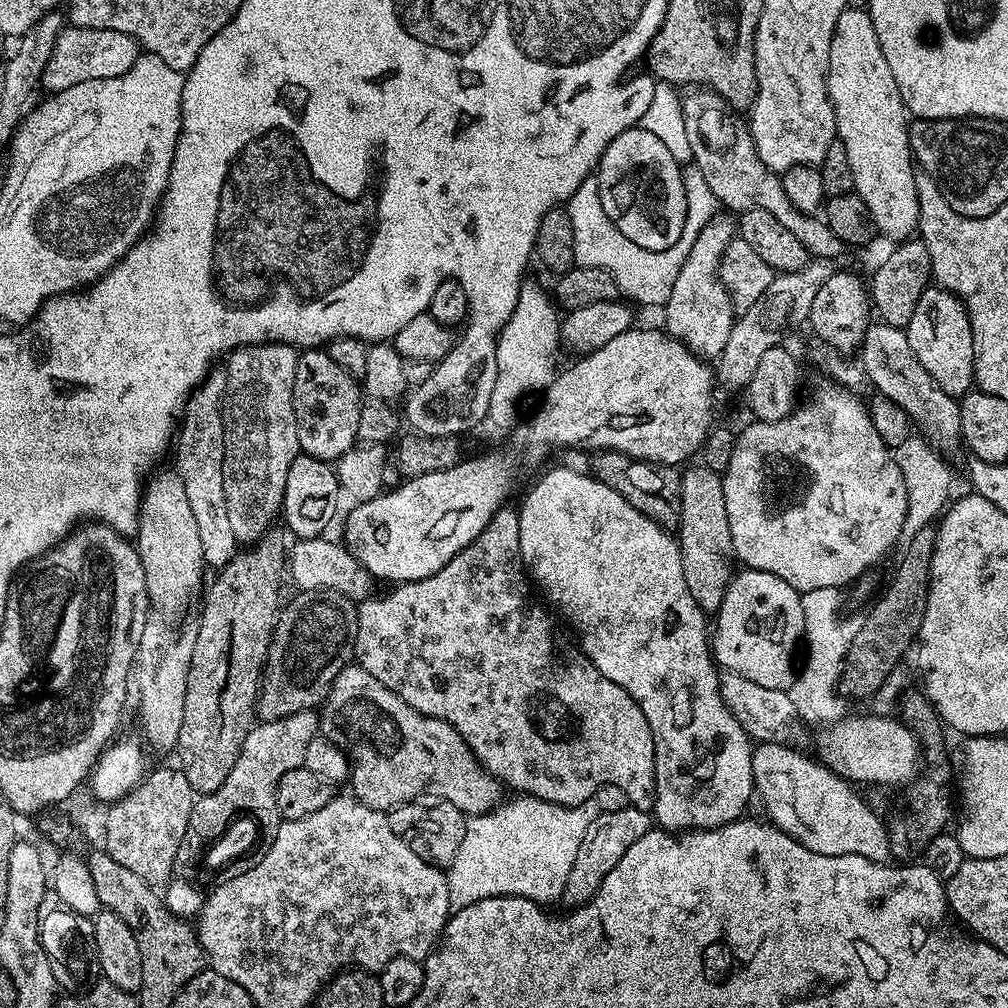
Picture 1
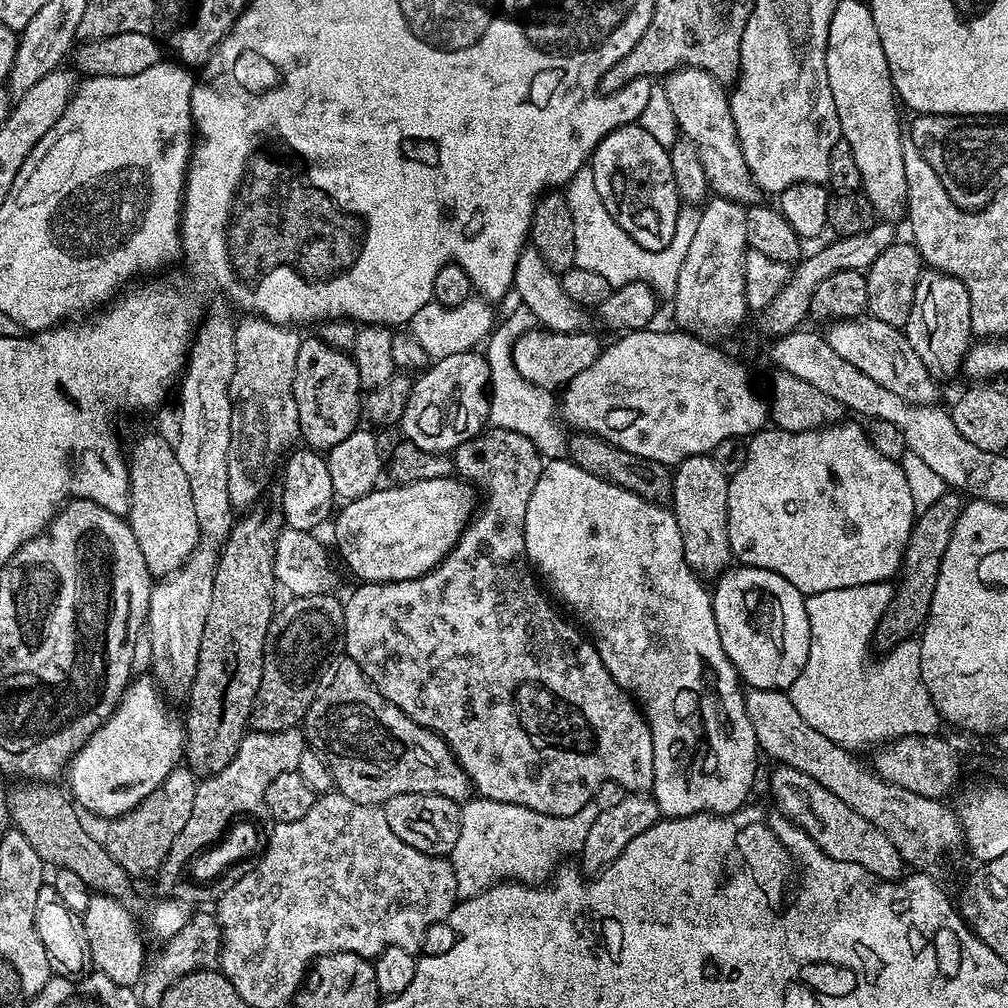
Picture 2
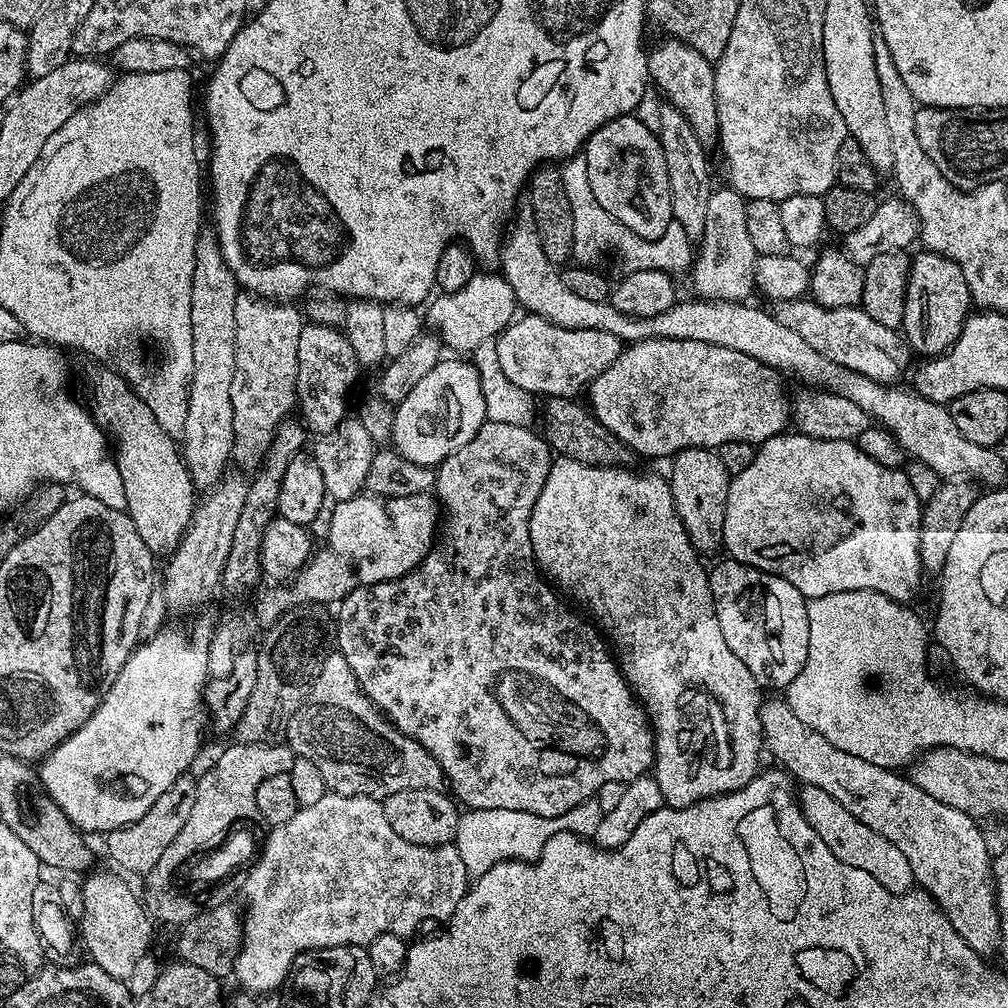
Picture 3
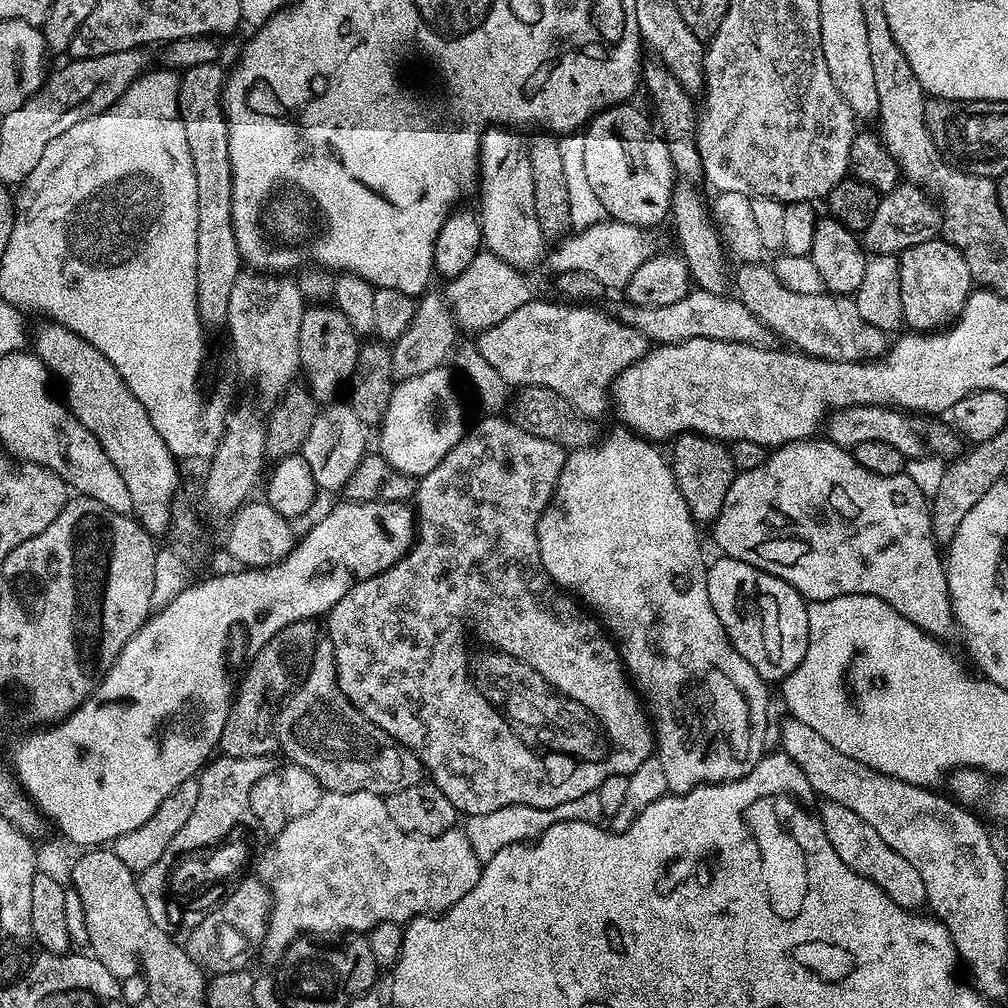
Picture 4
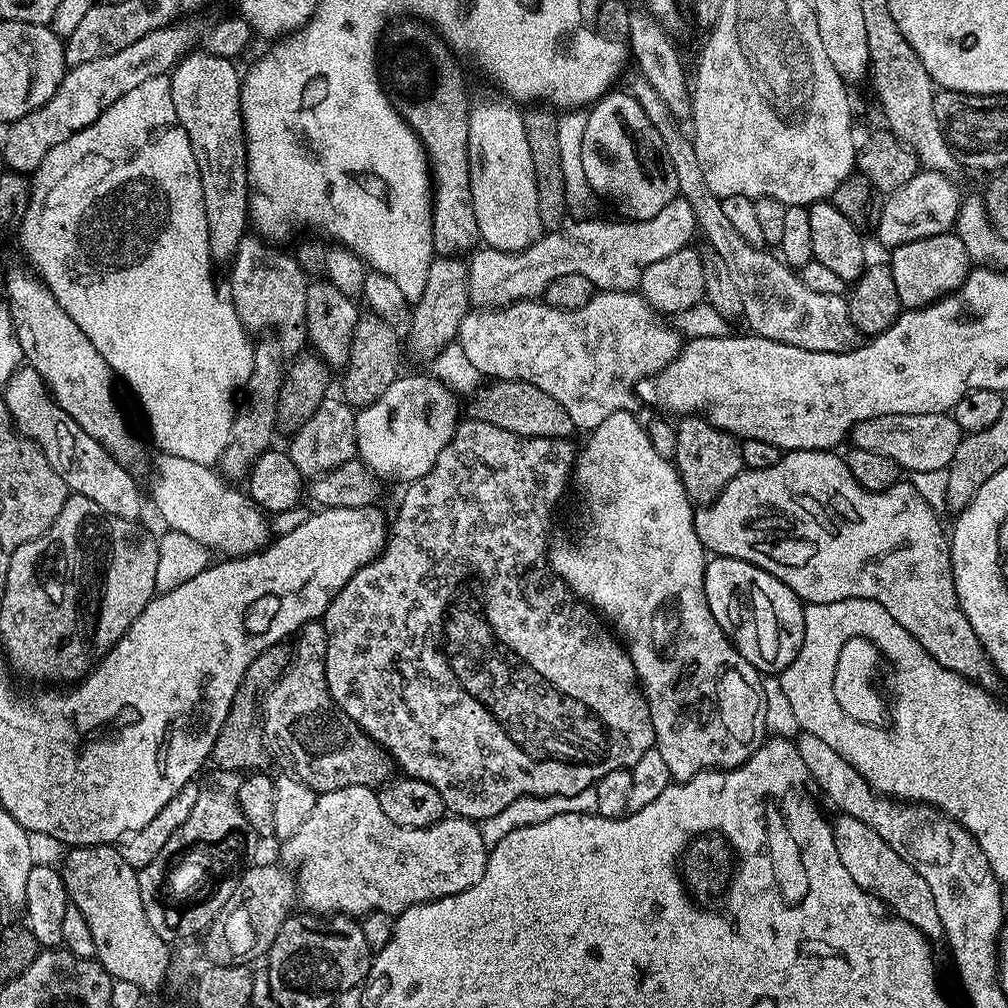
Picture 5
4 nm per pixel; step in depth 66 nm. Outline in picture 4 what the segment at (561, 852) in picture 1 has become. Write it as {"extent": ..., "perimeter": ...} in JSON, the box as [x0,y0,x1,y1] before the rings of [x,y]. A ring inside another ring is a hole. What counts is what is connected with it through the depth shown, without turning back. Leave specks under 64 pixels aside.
{"extent":[462,792,602,862],"perimeter":[[[591,792],[554,808],[535,808],[519,804],[518,806],[506,806],[502,810],[490,810],[490,814],[469,816],[466,820],[468,825],[463,825],[462,831],[468,835],[468,841],[476,857],[482,862],[487,862],[490,858],[494,858],[494,854],[498,854],[498,850],[502,850],[502,846],[531,841],[558,822],[581,820],[595,824],[601,817],[602,805],[598,802],[598,794]]]}

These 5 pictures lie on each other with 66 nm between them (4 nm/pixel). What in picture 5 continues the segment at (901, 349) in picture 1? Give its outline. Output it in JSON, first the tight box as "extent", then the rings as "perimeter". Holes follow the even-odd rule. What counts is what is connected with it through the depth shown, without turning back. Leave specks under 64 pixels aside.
{"extent":[630,78,862,353],"perimeter":[[[636,78],[630,94],[638,106],[646,110],[646,118],[654,122],[654,130],[658,130],[662,138],[664,152],[674,167],[677,193],[690,203],[699,233],[704,234],[711,251],[721,255],[722,262],[729,268],[729,275],[741,296],[742,318],[750,326],[749,331],[771,341],[820,353],[844,353],[856,348],[862,338],[850,322],[847,299],[843,295],[815,293],[777,255],[772,256],[767,249],[746,242],[723,213],[721,199],[706,186],[691,139],[682,132],[681,123],[670,114],[662,96],[642,78]]]}

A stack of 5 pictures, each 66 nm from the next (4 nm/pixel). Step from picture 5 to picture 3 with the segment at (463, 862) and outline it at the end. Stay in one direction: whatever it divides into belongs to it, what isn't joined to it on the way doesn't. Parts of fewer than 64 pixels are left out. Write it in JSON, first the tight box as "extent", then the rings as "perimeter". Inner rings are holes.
{"extent":[234,792,470,994],"perimeter":[[[328,792],[322,798],[318,798],[314,806],[297,807],[294,818],[290,818],[290,822],[275,825],[269,832],[272,833],[266,836],[254,863],[247,869],[248,877],[245,875],[242,880],[242,893],[244,892],[248,909],[245,907],[242,912],[244,938],[240,941],[240,953],[236,956],[234,977],[236,976],[237,982],[240,983],[239,987],[243,991],[253,994],[267,994],[283,989],[289,979],[292,963],[303,952],[347,944],[367,946],[374,942],[374,938],[378,938],[378,934],[398,934],[408,938],[419,924],[424,924],[427,920],[447,921],[448,917],[454,914],[458,902],[462,902],[462,898],[468,893],[470,887],[466,865],[462,863],[462,854],[458,854],[455,843],[431,848],[418,846],[414,842],[406,842],[406,838],[398,838],[398,834],[394,834],[394,826],[386,822],[383,803],[369,796],[343,796],[337,792]]]}

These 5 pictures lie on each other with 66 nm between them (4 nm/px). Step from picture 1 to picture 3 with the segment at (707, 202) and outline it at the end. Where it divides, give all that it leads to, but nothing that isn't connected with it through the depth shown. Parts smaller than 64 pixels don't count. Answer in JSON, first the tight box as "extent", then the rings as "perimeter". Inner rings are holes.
{"extent":[559,154,694,274],"perimeter":[[[582,154],[568,157],[559,169],[562,184],[566,188],[567,201],[570,202],[574,216],[574,244],[572,255],[581,265],[588,266],[599,258],[603,252],[612,251],[624,263],[625,273],[638,270],[662,270],[669,274],[677,274],[694,260],[694,241],[686,234],[686,230],[674,219],[661,240],[642,240],[622,222],[618,222],[594,198],[594,190],[590,186],[590,174],[586,170],[586,158]]]}

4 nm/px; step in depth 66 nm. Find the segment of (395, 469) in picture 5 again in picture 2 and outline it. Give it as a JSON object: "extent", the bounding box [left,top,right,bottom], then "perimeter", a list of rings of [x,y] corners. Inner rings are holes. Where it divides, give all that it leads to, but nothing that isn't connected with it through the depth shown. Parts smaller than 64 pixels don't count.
{"extent":[398,356,489,453],"perimeter":[[[456,356],[435,361],[415,377],[412,393],[406,402],[398,428],[407,443],[418,446],[423,452],[455,453],[462,442],[485,431],[489,400],[472,400],[464,408],[456,408],[456,416],[444,416],[444,400],[456,400]]]}

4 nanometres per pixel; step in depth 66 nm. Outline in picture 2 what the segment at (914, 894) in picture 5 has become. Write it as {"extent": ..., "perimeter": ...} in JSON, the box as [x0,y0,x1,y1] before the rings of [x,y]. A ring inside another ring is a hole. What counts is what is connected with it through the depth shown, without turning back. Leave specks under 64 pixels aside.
{"extent":[772,767,906,880],"perimeter":[[[773,767],[772,772],[772,796],[775,807],[783,812],[785,818],[794,821],[800,829],[810,837],[830,858],[842,862],[854,862],[854,866],[862,866],[870,870],[883,880],[899,880],[905,875],[906,865],[904,859],[898,854],[894,842],[878,830],[862,814],[854,814],[842,798],[830,794],[822,782],[814,782],[810,774],[802,774],[802,770]]]}

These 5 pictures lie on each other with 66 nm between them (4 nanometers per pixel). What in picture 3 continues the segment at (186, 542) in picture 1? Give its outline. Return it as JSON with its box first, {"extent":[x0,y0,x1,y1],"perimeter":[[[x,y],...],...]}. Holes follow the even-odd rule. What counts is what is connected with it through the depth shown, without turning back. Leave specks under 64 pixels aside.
{"extent":[86,362,198,554],"perimeter":[[[100,362],[93,364],[96,365],[88,372],[88,400],[86,399],[86,407],[92,414],[92,421],[97,424],[98,427],[104,431],[105,436],[107,436],[110,451],[118,466],[118,474],[122,474],[122,490],[126,490],[127,514],[134,522],[134,530],[138,530],[138,535],[142,537],[142,542],[146,542],[146,546],[153,554],[160,554],[160,552],[164,552],[163,554],[171,554],[176,551],[176,547],[180,545],[180,540],[184,537],[186,530],[192,524],[192,514],[195,512],[198,503],[198,489],[192,485],[188,467],[184,465],[184,458],[181,449],[178,447],[177,441],[166,430],[162,430],[162,426],[158,426],[158,418],[154,418],[154,410],[150,410],[150,406],[146,406],[146,402],[143,398],[136,393],[135,387],[129,384],[115,367],[112,367],[113,369],[103,368],[103,366],[100,365],[103,363]]]}

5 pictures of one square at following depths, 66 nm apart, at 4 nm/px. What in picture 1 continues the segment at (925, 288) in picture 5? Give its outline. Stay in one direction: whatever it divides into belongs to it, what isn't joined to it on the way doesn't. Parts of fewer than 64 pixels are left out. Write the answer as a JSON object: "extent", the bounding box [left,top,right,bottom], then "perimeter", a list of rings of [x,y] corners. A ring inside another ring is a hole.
{"extent":[906,286,974,398],"perimeter":[[[929,286],[922,298],[918,298],[914,314],[910,314],[906,333],[910,348],[921,363],[922,369],[930,374],[930,378],[941,390],[959,398],[973,387],[974,338],[970,330],[968,311],[953,293],[939,286]]]}

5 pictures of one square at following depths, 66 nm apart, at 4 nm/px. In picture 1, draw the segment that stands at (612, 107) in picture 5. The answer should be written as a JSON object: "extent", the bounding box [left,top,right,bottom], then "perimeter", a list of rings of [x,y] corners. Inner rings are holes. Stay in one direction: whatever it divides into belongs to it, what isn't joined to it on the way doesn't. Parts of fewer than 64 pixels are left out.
{"extent":[594,127,688,252],"perimeter":[[[634,127],[618,134],[614,142],[606,146],[594,173],[598,178],[598,190],[602,198],[602,210],[626,234],[651,252],[661,252],[682,234],[688,209],[686,179],[680,173],[682,164],[666,150],[666,145],[655,134],[642,127]]]}

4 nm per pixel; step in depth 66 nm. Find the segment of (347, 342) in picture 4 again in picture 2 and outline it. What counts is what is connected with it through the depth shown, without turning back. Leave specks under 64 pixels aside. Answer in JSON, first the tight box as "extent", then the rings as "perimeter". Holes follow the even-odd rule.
{"extent":[294,334,362,453],"perimeter":[[[312,334],[310,338],[301,339],[298,346],[298,363],[294,365],[294,402],[298,406],[298,422],[300,423],[299,439],[307,447],[321,453],[338,446],[350,434],[357,431],[362,420],[362,389],[358,378],[358,366],[352,361],[351,355],[321,340]]]}

